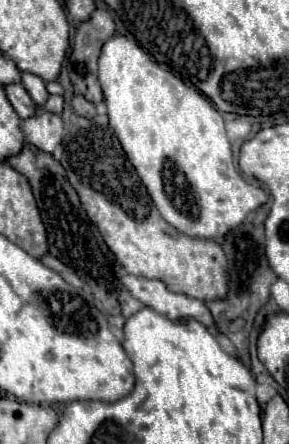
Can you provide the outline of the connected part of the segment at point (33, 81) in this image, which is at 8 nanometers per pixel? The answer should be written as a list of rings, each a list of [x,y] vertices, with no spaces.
[[[21,73],[21,85],[27,89],[27,93],[31,95],[31,99],[37,105],[45,105],[49,93],[45,89],[45,81],[33,73]]]

